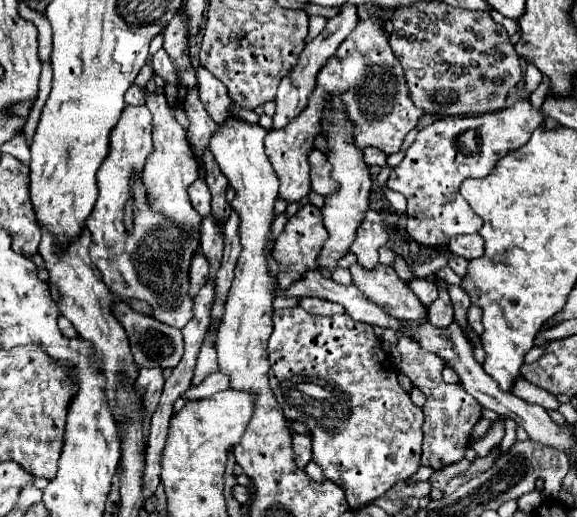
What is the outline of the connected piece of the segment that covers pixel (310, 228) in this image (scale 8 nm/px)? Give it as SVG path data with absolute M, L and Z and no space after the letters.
M312 203L302 205L298 209L298 213L288 219L284 231L280 233L280 237L276 239L276 245L274 245L274 257L284 267L280 277L278 277L278 283L282 283L282 287L288 287L296 279L300 279L304 271L316 269L318 267L316 265L316 257L322 251L322 245L324 245L326 239L328 239L328 231L326 231L326 227L322 223L320 209L316 205L312 205Z

